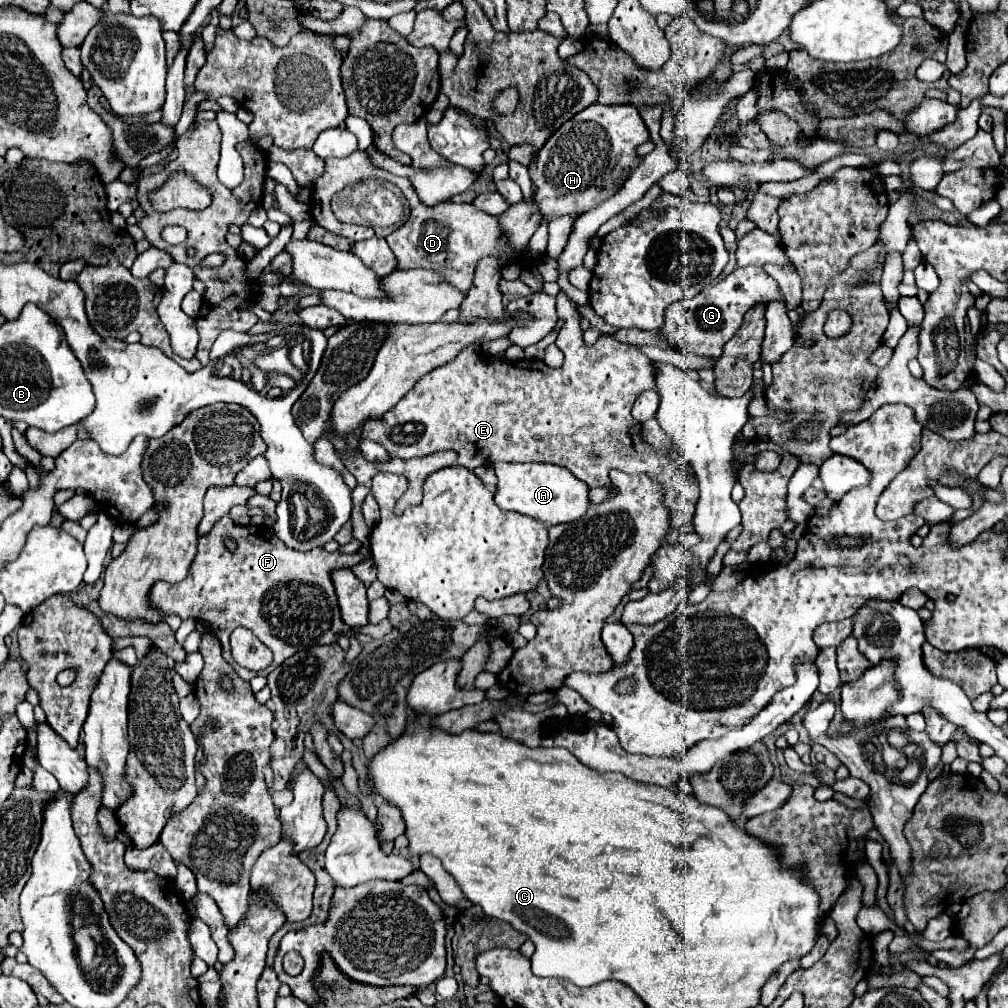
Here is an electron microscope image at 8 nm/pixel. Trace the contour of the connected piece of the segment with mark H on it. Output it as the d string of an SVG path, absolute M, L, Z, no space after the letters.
M593 104L575 114L549 138L549 142L541 148L537 162L529 166L543 216L553 220L571 212L583 214L601 204L605 198L611 198L617 192L615 184L621 170L635 168L635 164L641 162L635 148L647 140L649 130L633 104Z

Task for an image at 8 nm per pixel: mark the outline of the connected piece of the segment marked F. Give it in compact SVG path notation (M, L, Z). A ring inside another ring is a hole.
M225 514L223 518L219 518L215 522L215 526L211 528L211 532L207 532L205 536L199 538L199 550L197 556L191 564L191 570L187 574L187 578L179 584L167 584L167 582L157 582L157 586L153 586L153 606L157 606L157 610L161 610L165 616L167 614L177 614L183 620L187 618L195 618L201 622L209 622L211 632L217 634L217 638L223 644L223 658L233 666L233 670L243 678L243 680L251 680L255 674L247 668L241 668L237 662L233 662L231 656L231 646L229 646L229 636L237 626L245 626L249 628L265 646L271 648L273 652L273 662L261 670L259 674L267 676L271 670L275 670L283 660L291 658L293 654L301 652L301 650L309 650L313 646L325 646L325 644L333 644L337 642L337 636L347 636L347 638L357 638L361 644L371 642L369 636L365 634L357 634L353 628L349 628L343 620L341 620L341 612L339 612L339 604L337 604L337 596L335 596L335 588L333 588L333 580L331 580L331 572L341 570L341 568L353 568L355 564L367 560L365 556L361 556L359 552L355 554L341 554L341 552L327 552L321 546L319 548L311 548L307 552L299 552L293 548L287 548L271 528L267 526L233 526L231 516ZM231 536L233 540L237 540L237 550L229 552L225 550L225 538Z

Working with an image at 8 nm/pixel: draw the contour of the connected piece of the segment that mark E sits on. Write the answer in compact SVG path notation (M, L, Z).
M559 292L557 294L557 314L559 318L565 318L565 324L563 328L559 330L559 336L557 336L557 346L561 348L565 360L561 364L561 368L549 368L545 362L541 360L495 360L495 356L489 356L489 354L483 354L481 348L477 344L471 344L467 348L463 348L459 352L457 358L453 358L451 362L431 370L429 374L425 374L423 378L417 380L417 384L413 386L413 390L409 390L405 394L405 398L401 398L389 412L385 412L381 418L369 418L365 424L363 424L363 436L381 444L391 456L401 456L403 460L409 460L409 458L417 458L417 456L429 456L429 454L435 454L435 452L441 452L441 450L455 450L459 454L457 458L457 464L467 468L467 470L475 470L477 466L483 464L493 464L494 462L549 462L549 464L557 464L557 466L563 466L567 470L571 470L575 476L579 476L579 480L583 480L589 488L609 488L613 492L617 492L617 488L613 486L613 482L609 480L609 470L611 468L619 468L621 472L627 472L627 474L647 474L649 478L653 478L663 490L665 490L665 496L663 496L663 504L665 508L669 510L671 514L671 520L669 520L669 526L681 534L689 532L693 528L693 518L695 518L695 504L699 500L699 486L697 486L697 478L695 474L689 474L687 472L687 466L689 462L685 462L685 456L681 456L679 452L675 452L673 456L667 456L663 450L657 450L655 446L646 443L643 440L641 433L641 424L637 422L633 416L631 416L631 402L633 398L637 398L637 394L641 394L641 390L647 390L647 388L653 388L653 374L649 374L649 358L637 350L635 346L631 344L623 344L623 342L617 342L615 338L599 338L593 346L587 346L583 342L583 330L579 326L579 312L577 312L577 306L563 294Z

